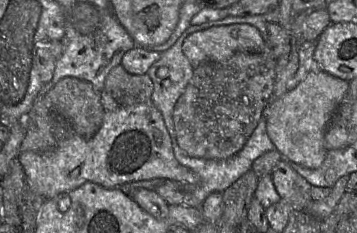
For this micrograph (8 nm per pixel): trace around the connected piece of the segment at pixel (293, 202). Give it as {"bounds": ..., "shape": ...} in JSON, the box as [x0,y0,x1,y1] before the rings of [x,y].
{"bounds":[271,159,312,210],"shape":[[[282,159],[271,174],[281,201],[289,203],[296,210],[304,210],[312,200],[312,185],[300,176]]]}

